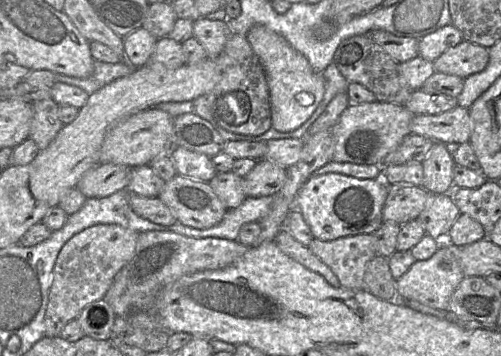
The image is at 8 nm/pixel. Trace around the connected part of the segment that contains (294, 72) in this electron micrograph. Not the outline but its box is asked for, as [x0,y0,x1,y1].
[246,25,325,132]

